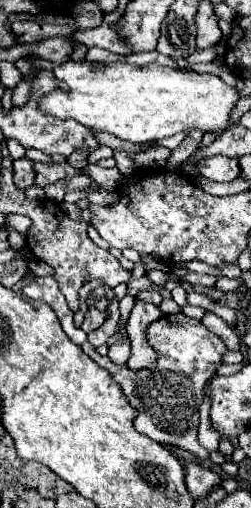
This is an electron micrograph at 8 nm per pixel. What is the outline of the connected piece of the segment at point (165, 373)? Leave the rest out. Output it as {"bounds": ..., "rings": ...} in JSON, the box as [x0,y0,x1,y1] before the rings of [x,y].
{"bounds":[82,315,226,463],"rings":[[[164,315],[148,327],[148,339],[156,353],[160,353],[160,361],[156,361],[154,369],[148,371],[128,371],[124,365],[114,365],[108,357],[96,353],[94,345],[84,343],[82,349],[88,357],[92,357],[98,365],[110,371],[112,379],[120,385],[130,405],[138,411],[134,421],[134,429],[138,433],[148,435],[152,441],[160,445],[176,445],[194,455],[198,455],[204,463],[208,463],[208,451],[198,443],[198,407],[202,403],[202,389],[206,381],[216,373],[222,365],[222,355],[226,345],[220,337],[210,333],[200,321],[186,315]]]}

